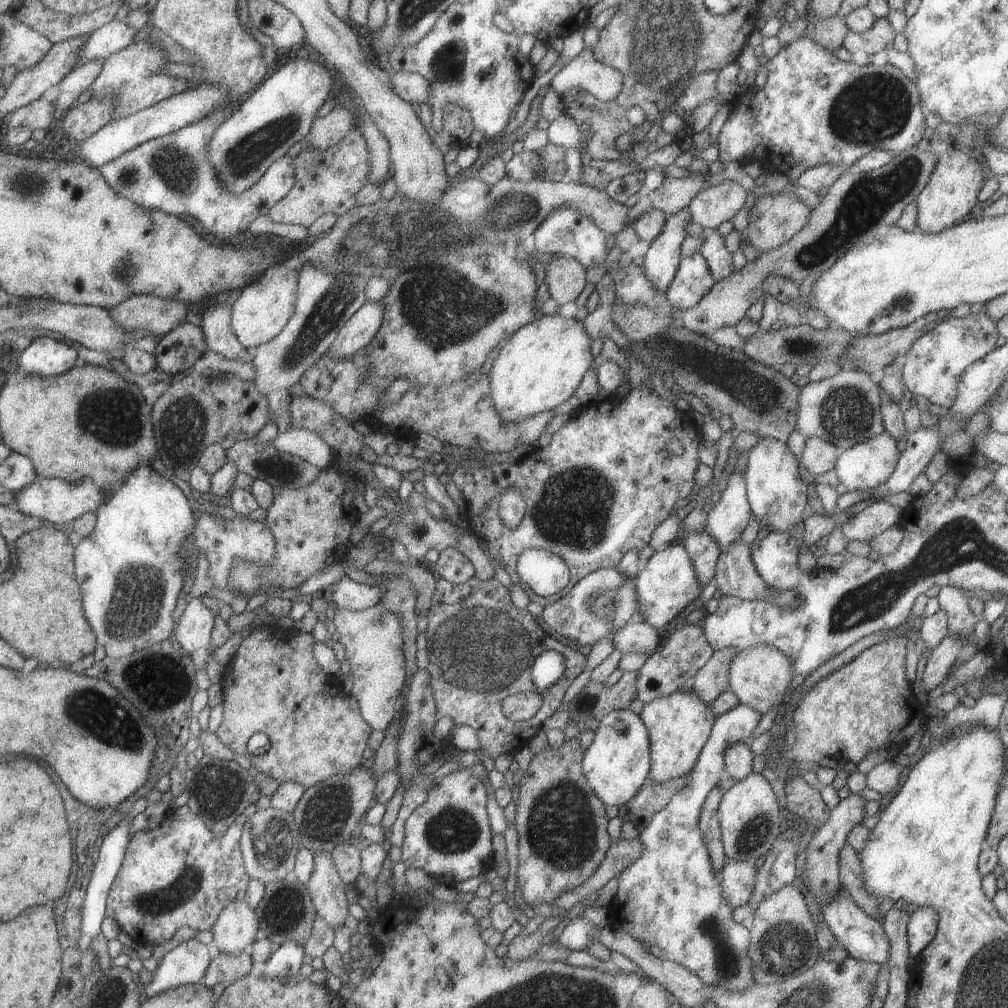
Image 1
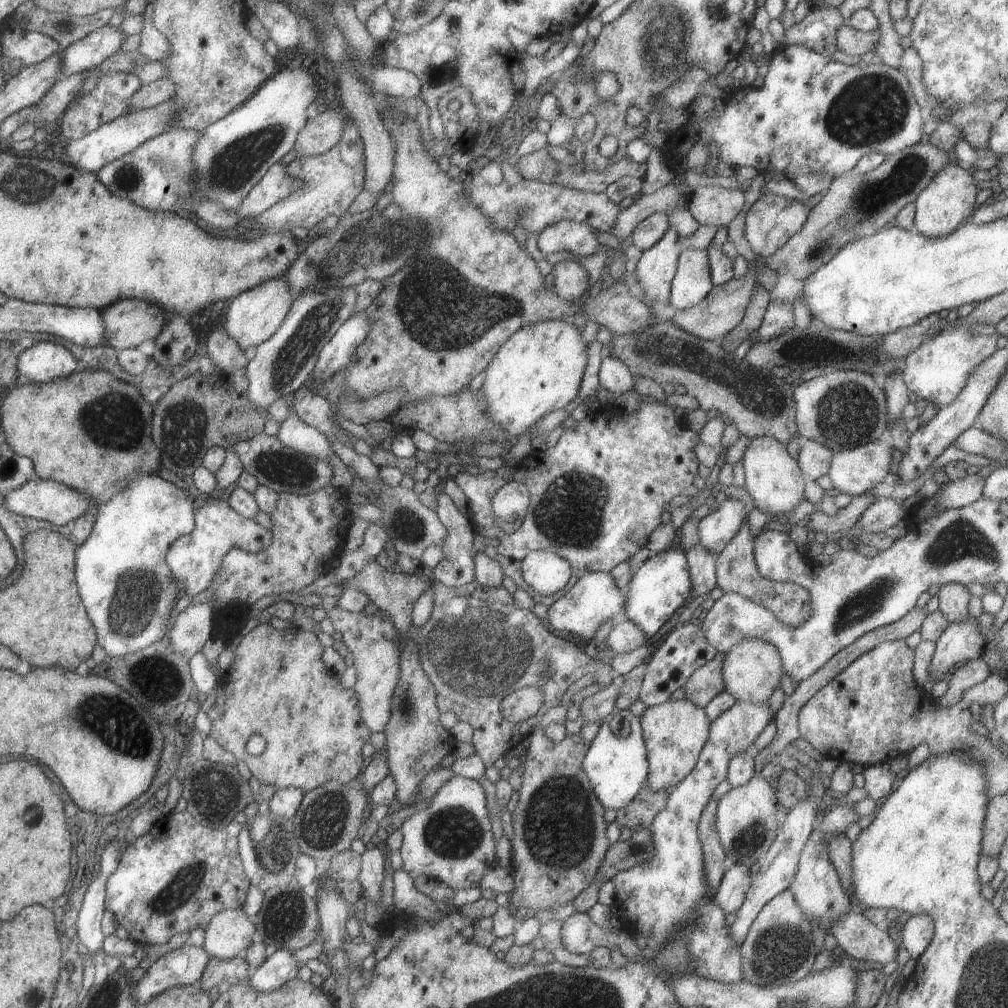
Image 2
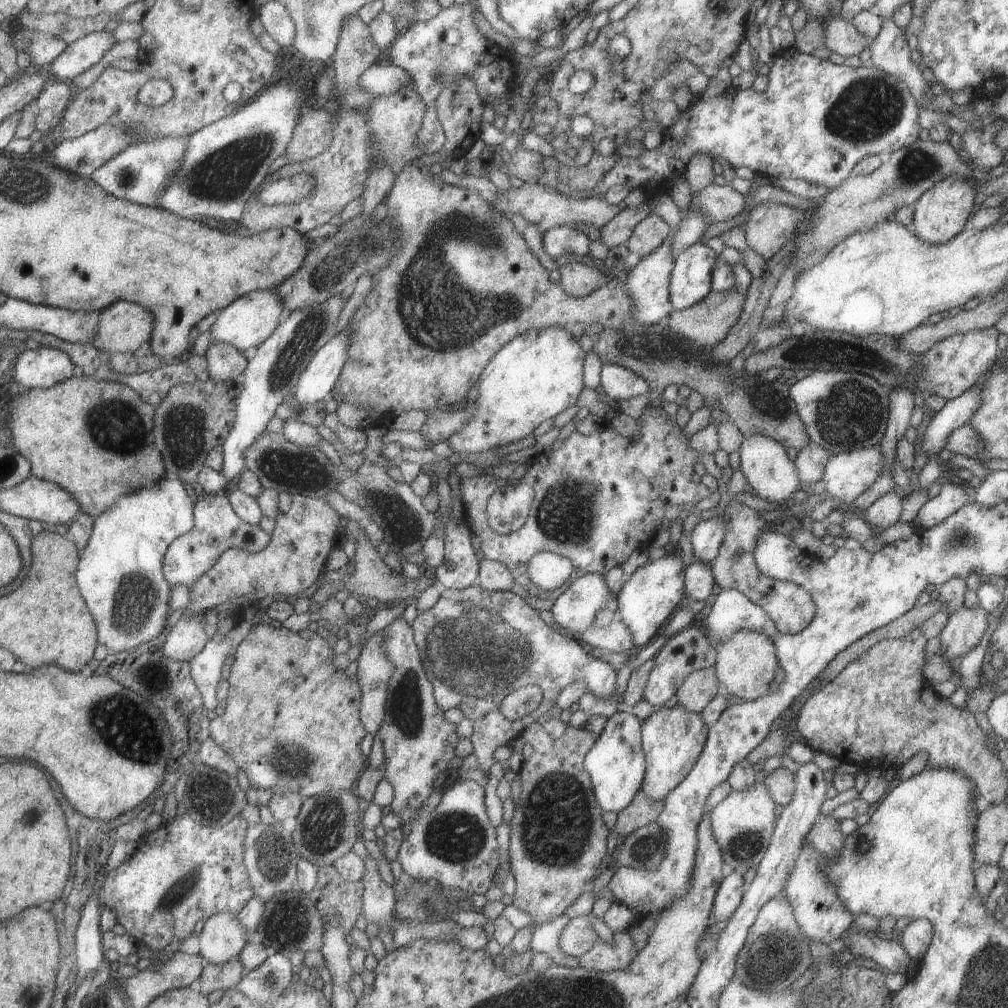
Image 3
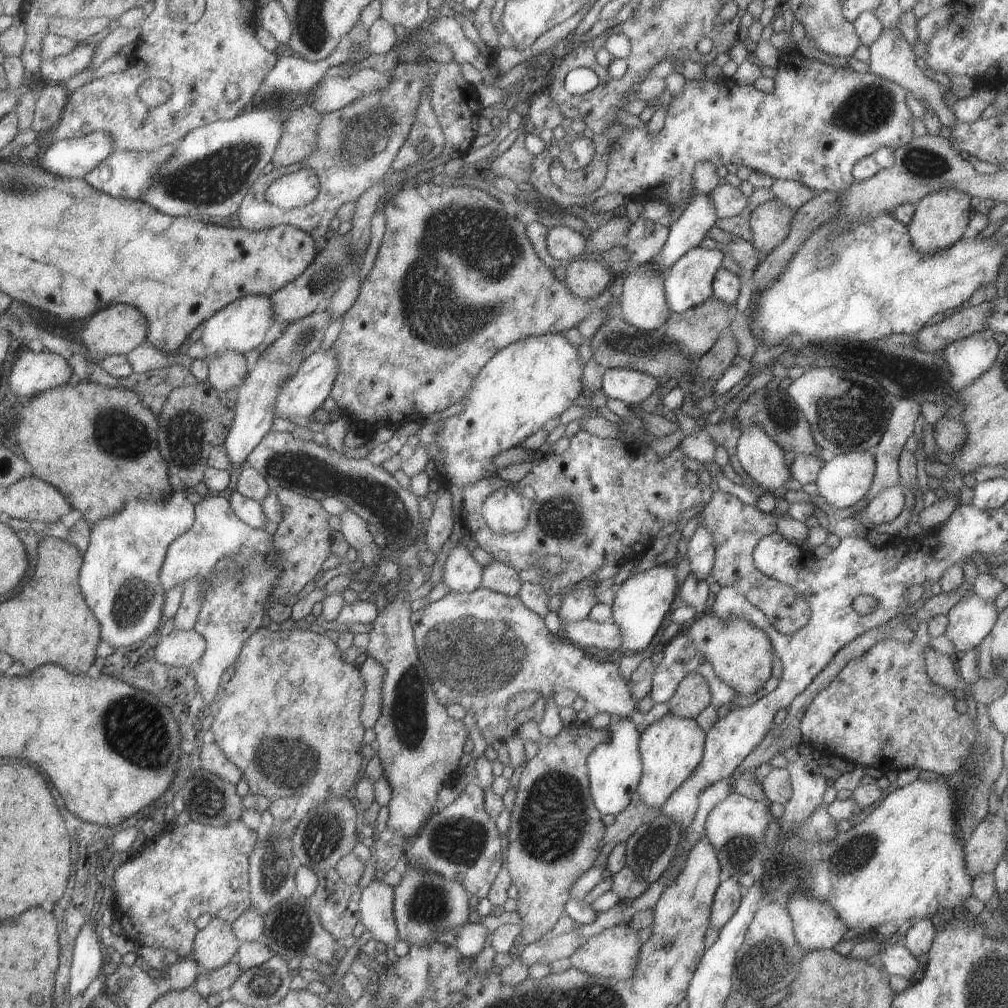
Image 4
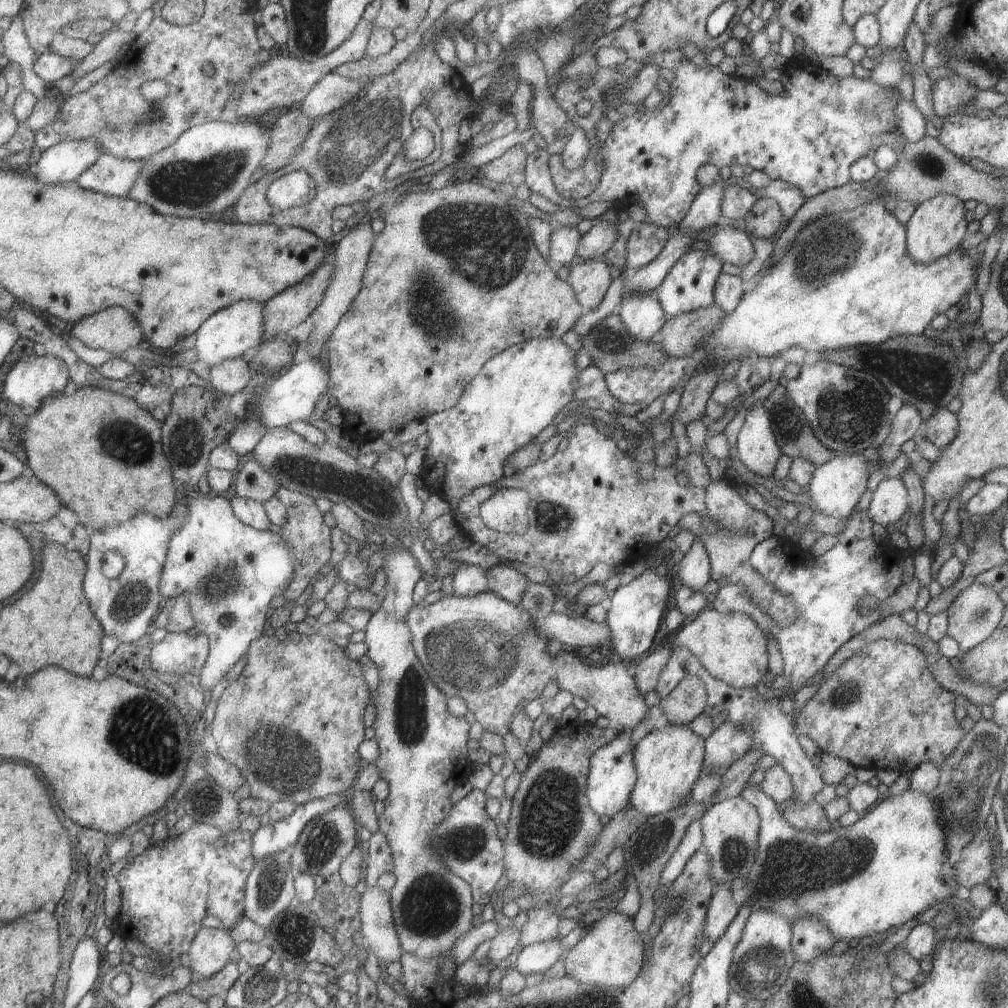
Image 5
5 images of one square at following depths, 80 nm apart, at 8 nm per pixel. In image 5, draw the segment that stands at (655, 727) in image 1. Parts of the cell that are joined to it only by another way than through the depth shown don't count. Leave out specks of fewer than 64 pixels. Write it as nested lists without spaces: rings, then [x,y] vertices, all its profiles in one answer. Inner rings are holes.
[[[668,722],[648,732],[632,750],[636,783],[630,794],[629,806],[647,817],[679,806],[689,796],[694,782],[700,776],[704,754],[704,738],[695,734],[688,725]]]

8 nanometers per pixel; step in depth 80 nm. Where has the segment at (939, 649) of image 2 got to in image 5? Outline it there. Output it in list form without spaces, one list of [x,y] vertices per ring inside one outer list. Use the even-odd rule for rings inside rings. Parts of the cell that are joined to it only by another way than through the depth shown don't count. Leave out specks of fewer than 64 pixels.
[[[971,583],[955,600],[947,607],[948,627],[946,634],[953,637],[958,644],[959,650],[963,652],[979,644],[987,638],[991,631],[997,626],[1002,617],[1004,605],[997,596],[998,592],[993,592],[989,587]]]

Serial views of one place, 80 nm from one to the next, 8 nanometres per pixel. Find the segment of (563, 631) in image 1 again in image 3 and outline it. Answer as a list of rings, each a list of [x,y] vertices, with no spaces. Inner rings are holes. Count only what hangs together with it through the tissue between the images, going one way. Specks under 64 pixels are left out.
[[[584,574],[556,594],[550,608],[554,627],[570,634],[582,633],[593,625],[599,610],[614,608],[616,598],[617,595],[609,590],[604,575]]]

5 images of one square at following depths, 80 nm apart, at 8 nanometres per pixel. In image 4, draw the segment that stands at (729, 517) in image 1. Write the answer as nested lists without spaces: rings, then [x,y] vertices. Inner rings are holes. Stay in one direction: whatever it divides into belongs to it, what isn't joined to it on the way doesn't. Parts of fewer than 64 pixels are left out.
[[[698,525],[693,535],[683,545],[689,560],[689,573],[698,579],[709,580],[711,577],[714,548],[712,534],[705,525]]]

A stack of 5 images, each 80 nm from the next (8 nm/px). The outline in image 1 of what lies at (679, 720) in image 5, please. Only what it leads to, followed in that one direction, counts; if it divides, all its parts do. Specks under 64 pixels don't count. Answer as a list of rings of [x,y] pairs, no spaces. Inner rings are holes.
[[[725,647],[713,651],[709,660],[697,669],[691,690],[709,704],[718,694],[727,690],[729,667],[739,649]]]

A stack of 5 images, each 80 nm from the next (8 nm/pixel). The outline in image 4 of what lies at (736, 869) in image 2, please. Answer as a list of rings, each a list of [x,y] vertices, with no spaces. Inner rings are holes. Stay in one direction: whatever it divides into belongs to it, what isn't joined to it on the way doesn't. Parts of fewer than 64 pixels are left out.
[[[729,877],[720,882],[715,889],[712,905],[710,906],[710,926],[719,930],[731,915],[737,910],[740,903],[741,892],[737,877]]]

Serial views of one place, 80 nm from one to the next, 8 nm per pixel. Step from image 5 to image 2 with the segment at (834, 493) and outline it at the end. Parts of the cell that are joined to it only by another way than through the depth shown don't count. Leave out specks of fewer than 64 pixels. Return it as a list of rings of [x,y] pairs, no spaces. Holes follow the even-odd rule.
[[[879,440],[837,451],[827,471],[833,488],[855,496],[873,488],[877,482],[888,480],[891,451],[889,445]]]

